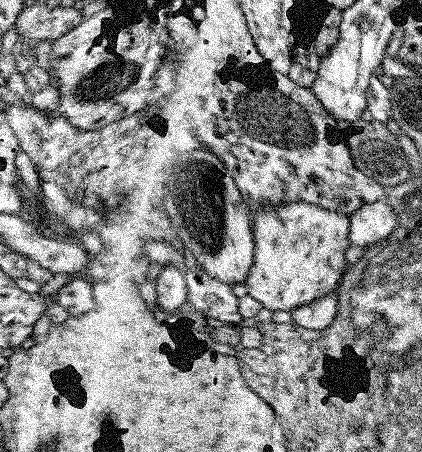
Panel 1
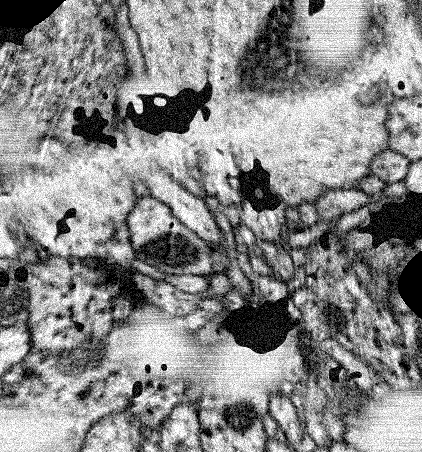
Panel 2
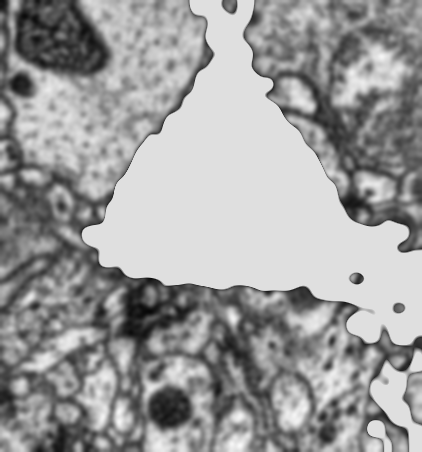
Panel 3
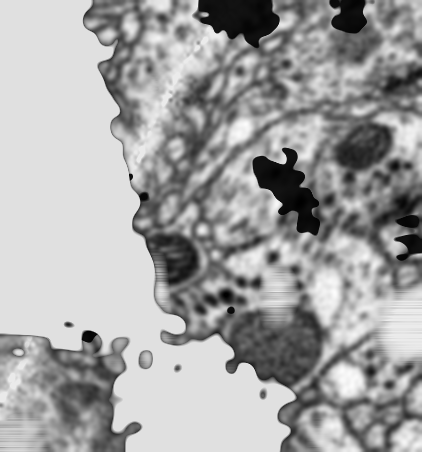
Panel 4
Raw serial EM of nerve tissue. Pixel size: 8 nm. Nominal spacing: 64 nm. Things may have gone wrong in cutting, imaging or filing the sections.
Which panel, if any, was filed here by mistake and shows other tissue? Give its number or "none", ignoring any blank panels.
none

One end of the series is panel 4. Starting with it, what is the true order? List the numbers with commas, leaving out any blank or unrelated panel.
4, 1, 3, 2

